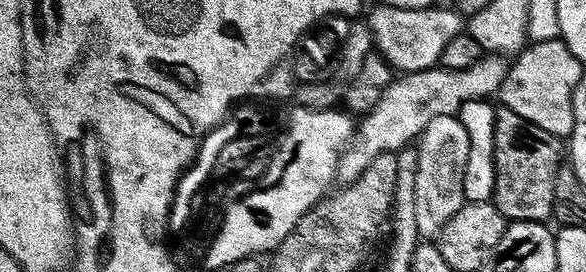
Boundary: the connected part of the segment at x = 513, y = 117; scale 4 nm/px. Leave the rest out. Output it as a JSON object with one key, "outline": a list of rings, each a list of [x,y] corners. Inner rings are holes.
{"outline":[[[506,107],[495,110],[493,135],[495,190],[491,201],[508,222],[550,222],[555,211],[555,176],[565,161],[564,142],[549,131],[537,127],[537,123],[529,123],[529,119]]]}

